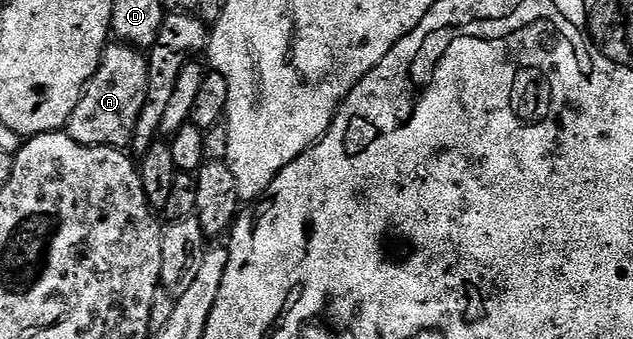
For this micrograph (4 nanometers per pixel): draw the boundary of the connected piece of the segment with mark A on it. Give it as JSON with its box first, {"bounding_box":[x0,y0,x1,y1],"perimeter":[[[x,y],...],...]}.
{"bounding_box":[65,45,147,148],"perimeter":[[[108,45],[103,51],[97,72],[87,81],[77,108],[68,120],[65,132],[81,146],[123,148],[135,134],[137,116],[145,102],[147,59],[134,46]]]}

